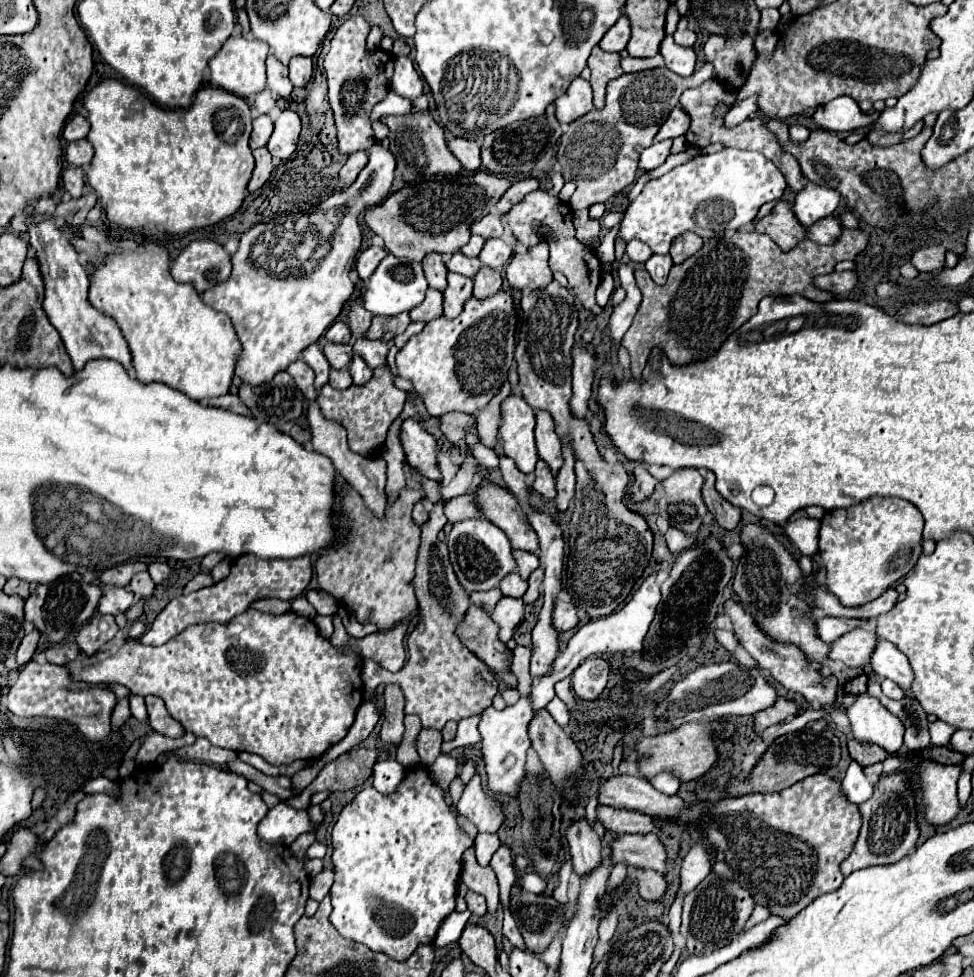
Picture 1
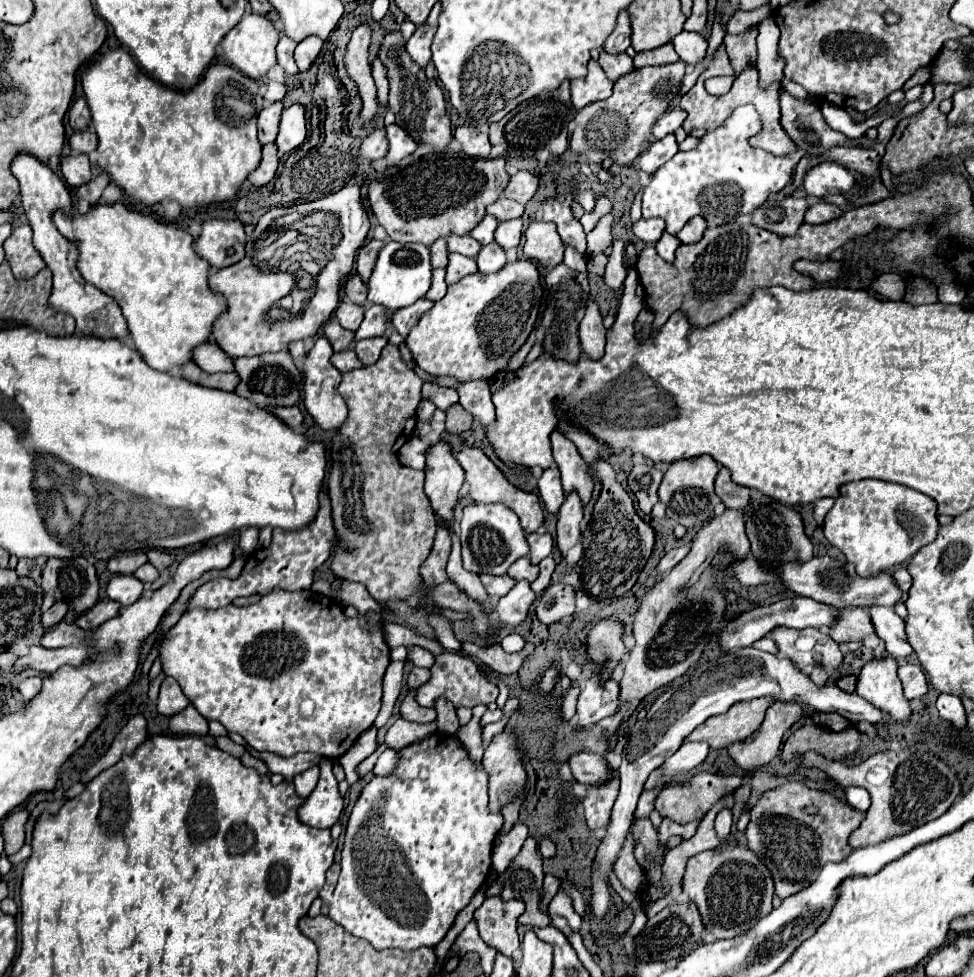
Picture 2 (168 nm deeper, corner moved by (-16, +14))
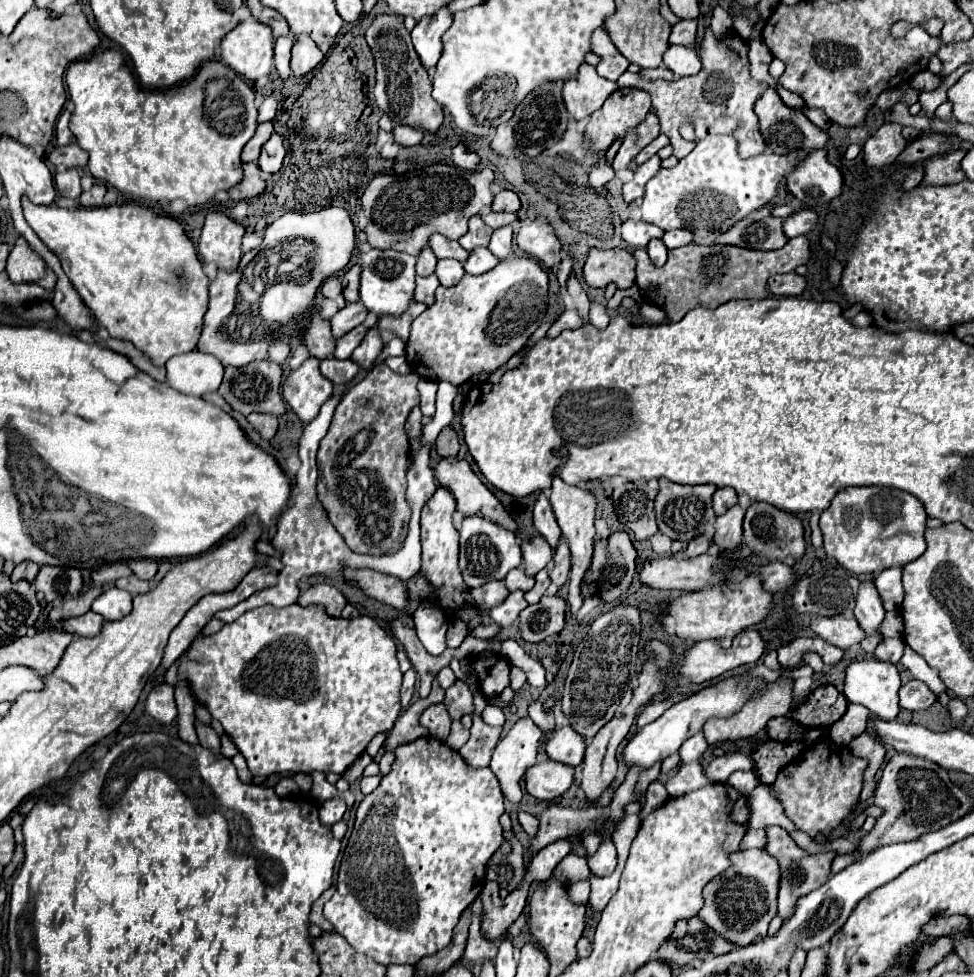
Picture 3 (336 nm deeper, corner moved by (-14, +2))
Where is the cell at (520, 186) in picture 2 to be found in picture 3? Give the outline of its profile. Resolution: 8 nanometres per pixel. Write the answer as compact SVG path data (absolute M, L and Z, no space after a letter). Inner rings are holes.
M500 190L494 194L492 210L494 212L518 212L520 198L512 190Z

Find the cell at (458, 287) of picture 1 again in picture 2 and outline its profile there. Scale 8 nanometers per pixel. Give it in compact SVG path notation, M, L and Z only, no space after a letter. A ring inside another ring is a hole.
M450 254L450 262L448 262L448 268L446 268L446 284L456 284L458 280L462 280L464 276L474 274L474 272L478 272L474 258Z

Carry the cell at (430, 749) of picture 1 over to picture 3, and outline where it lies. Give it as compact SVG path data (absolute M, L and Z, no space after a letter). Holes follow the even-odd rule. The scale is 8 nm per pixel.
M436 704L436 706L430 706L422 712L422 718L420 718L422 726L426 726L430 730L432 736L436 736L438 740L446 740L446 736L450 734L450 716L448 716L448 710L444 704Z

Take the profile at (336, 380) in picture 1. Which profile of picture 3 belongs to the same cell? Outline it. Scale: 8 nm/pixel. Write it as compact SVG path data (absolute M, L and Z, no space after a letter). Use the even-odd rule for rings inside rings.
M326 358L320 362L320 372L332 382L332 384L342 384L342 380L354 380L360 372L358 364L352 362L350 358L338 360L338 358Z

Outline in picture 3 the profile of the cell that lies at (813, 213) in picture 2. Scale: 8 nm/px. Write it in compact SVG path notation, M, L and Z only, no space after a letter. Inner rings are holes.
M802 208L784 220L784 232L788 238L796 238L802 234L808 234L816 226L816 222L818 222L816 212L810 208Z

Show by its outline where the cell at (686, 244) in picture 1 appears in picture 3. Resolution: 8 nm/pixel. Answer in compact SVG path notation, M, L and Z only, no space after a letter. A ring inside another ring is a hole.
M670 230L670 232L664 232L662 236L662 242L666 244L666 248L680 248L680 246L686 246L692 242L692 232L686 232L686 230Z

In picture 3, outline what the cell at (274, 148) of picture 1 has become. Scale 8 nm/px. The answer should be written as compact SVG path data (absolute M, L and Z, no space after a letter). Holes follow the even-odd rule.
M272 134L270 140L266 144L262 144L262 152L260 152L260 158L258 158L258 166L260 166L262 172L274 174L274 172L280 170L284 156L286 156L286 150L284 150L282 136Z

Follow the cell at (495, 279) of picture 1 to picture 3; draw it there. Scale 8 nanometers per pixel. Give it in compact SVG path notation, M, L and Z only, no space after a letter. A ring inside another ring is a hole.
M474 248L468 256L468 260L464 262L464 270L468 274L482 274L482 272L488 272L490 268L494 268L498 264L498 258L488 250L488 248Z

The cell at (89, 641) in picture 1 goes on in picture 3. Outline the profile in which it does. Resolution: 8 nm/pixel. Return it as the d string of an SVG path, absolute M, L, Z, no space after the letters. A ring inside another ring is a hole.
M86 612L82 616L62 620L62 630L76 634L76 636L96 636L100 632L102 624L104 624L102 616L98 616L94 612Z

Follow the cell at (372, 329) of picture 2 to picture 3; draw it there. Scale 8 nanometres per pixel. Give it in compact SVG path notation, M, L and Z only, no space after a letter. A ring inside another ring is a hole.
M358 326L354 330L350 330L348 334L340 336L336 340L336 348L334 348L334 358L350 358L352 350L362 342L362 336L366 334L366 326Z

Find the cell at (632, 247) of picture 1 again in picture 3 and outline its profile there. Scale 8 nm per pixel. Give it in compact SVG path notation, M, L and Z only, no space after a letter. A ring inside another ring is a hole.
M628 218L624 224L622 224L622 238L630 244L630 246L646 246L652 238L662 238L664 230L654 226L654 224L648 224L648 222L642 222L642 220L632 220Z

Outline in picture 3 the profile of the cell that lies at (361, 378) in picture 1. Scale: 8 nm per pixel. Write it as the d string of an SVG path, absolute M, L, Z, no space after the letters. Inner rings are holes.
M368 328L364 340L362 340L360 346L352 352L352 360L354 360L360 368L364 368L364 370L372 368L374 360L378 358L378 352L382 352L382 344L384 344L384 342L382 342L382 338L380 338L380 334L378 334L378 328Z

